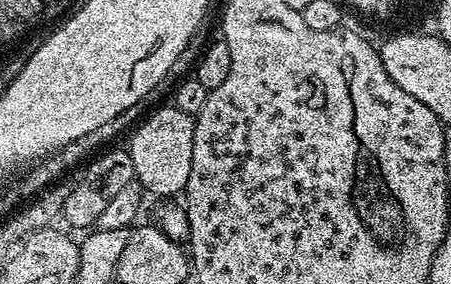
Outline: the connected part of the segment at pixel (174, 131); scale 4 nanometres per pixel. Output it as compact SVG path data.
M175 106L160 108L143 117L131 129L132 141L126 145L128 156L132 160L132 174L140 183L141 189L152 196L176 198L181 195L190 182L190 165L194 159L194 117L182 114Z

